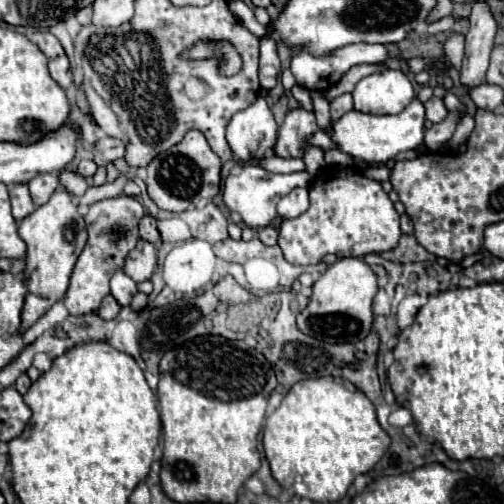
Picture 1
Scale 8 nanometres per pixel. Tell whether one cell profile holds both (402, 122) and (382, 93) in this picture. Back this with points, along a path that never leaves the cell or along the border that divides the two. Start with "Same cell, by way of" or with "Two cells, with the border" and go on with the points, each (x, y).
Two cells, with the border (354, 110), (373, 115), (396, 115), (416, 98)

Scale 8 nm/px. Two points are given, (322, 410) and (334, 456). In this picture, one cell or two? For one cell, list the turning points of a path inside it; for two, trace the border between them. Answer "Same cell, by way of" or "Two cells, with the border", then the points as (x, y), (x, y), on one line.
Same cell, by way of (343, 437)

